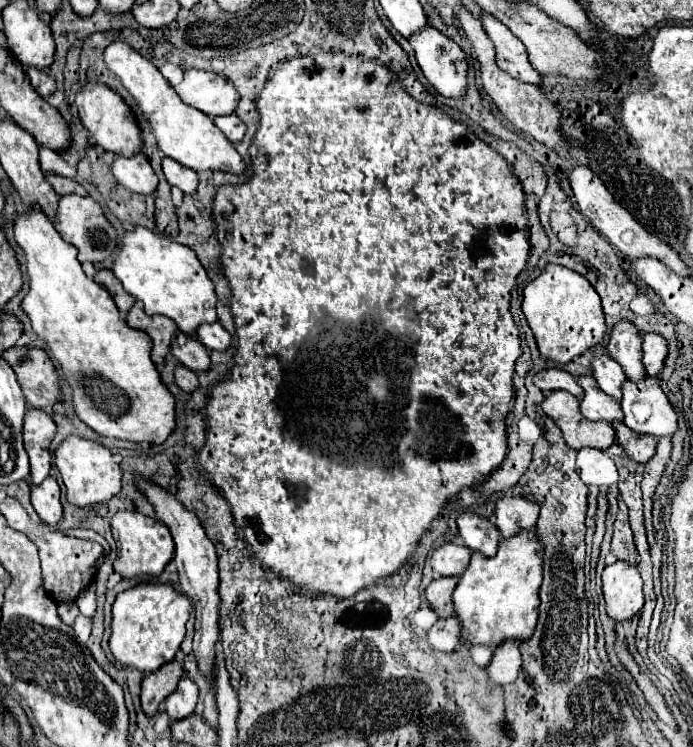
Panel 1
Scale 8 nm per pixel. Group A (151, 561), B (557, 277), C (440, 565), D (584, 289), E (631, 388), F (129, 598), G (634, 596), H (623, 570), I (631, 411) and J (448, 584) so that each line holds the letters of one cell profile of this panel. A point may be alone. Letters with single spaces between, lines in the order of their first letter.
A
B D
C
E I
F
G H
J

